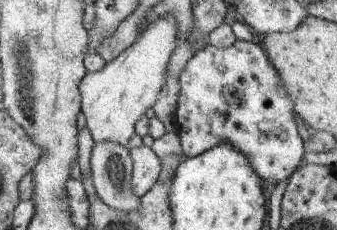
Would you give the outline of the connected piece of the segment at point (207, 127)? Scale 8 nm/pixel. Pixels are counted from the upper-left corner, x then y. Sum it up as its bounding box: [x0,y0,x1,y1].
[175,38,306,186]

